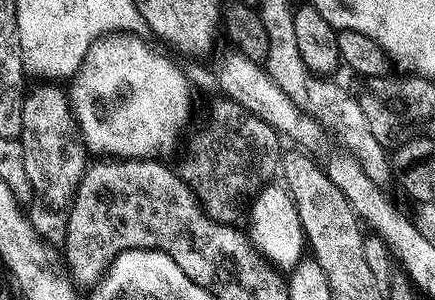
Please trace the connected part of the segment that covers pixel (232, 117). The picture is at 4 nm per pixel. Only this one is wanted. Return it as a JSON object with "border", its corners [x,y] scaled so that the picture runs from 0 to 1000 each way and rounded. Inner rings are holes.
{"border":[[[501,323],[483,357],[483,400],[437,463],[437,493],[418,530],[414,580],[453,653],[474,713],[501,743],[545,747],[595,643],[644,570],[653,520],[651,467],[625,417],[605,410],[540,330]],[[568,517],[575,530],[538,530]]]}

